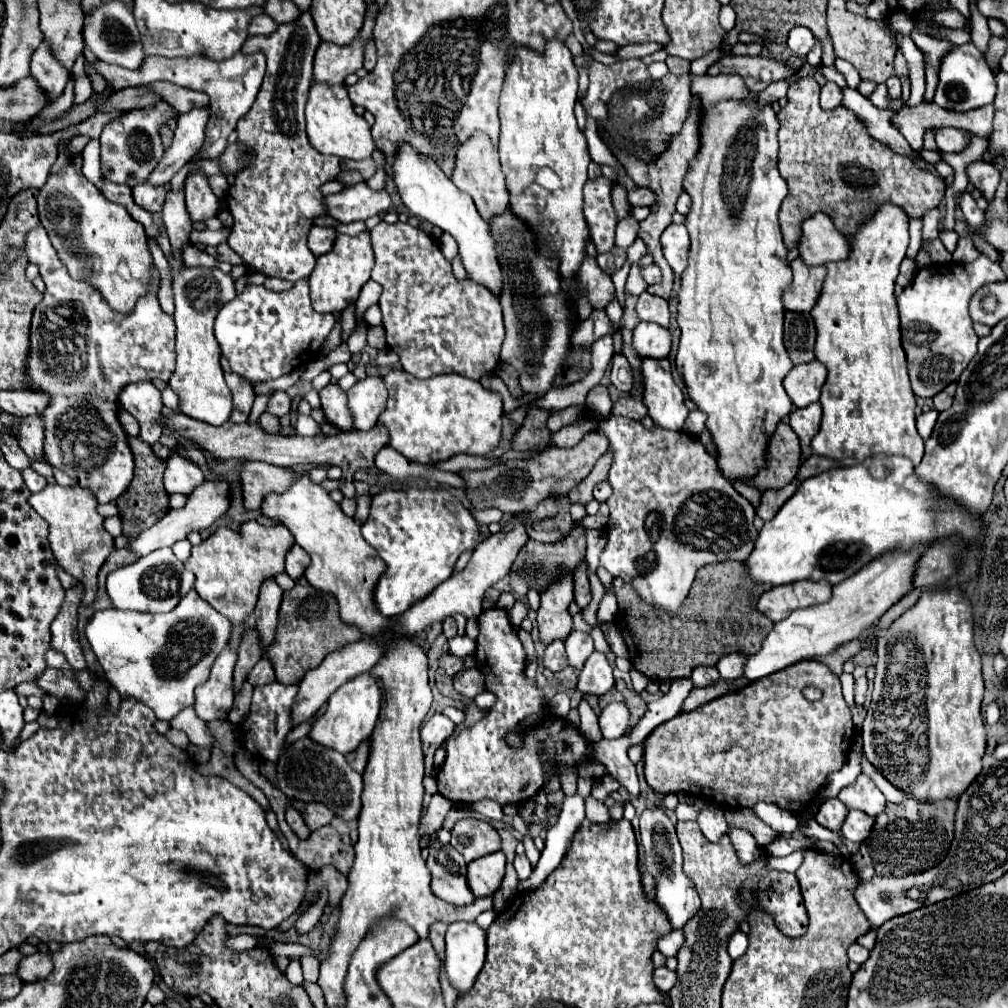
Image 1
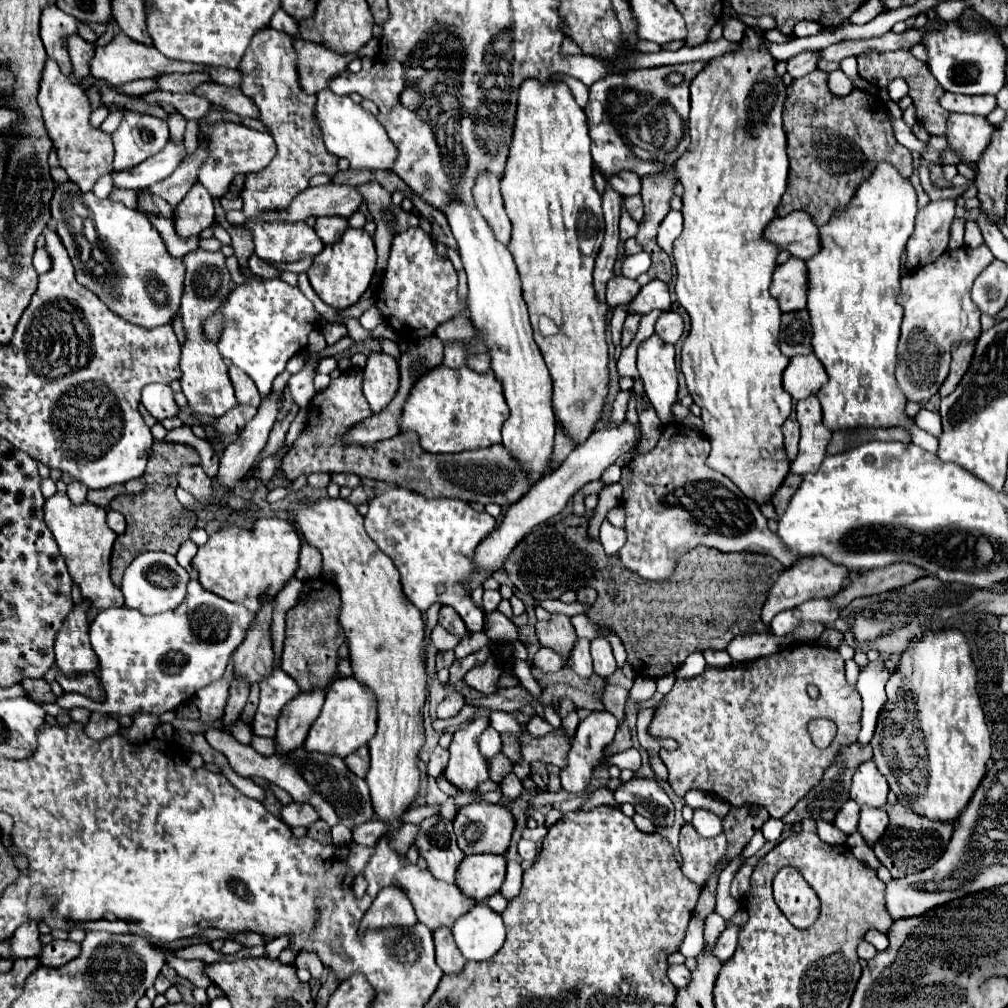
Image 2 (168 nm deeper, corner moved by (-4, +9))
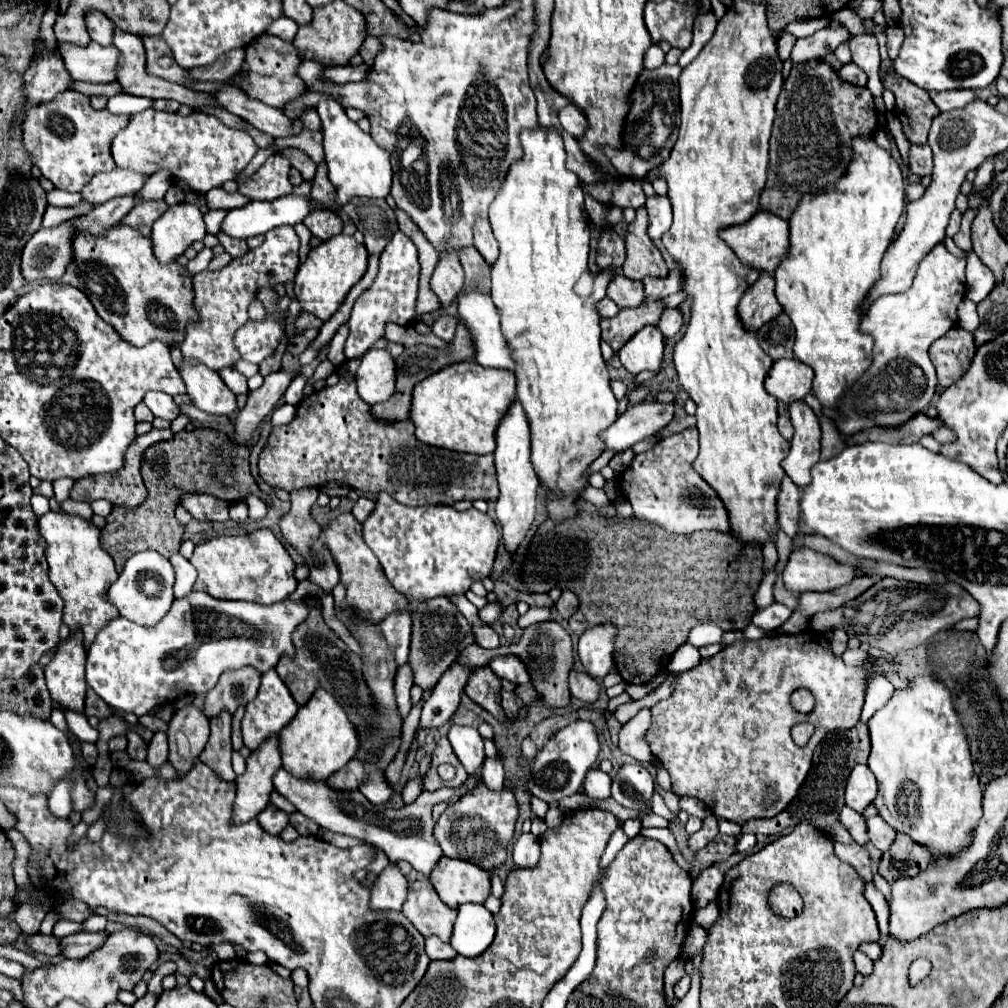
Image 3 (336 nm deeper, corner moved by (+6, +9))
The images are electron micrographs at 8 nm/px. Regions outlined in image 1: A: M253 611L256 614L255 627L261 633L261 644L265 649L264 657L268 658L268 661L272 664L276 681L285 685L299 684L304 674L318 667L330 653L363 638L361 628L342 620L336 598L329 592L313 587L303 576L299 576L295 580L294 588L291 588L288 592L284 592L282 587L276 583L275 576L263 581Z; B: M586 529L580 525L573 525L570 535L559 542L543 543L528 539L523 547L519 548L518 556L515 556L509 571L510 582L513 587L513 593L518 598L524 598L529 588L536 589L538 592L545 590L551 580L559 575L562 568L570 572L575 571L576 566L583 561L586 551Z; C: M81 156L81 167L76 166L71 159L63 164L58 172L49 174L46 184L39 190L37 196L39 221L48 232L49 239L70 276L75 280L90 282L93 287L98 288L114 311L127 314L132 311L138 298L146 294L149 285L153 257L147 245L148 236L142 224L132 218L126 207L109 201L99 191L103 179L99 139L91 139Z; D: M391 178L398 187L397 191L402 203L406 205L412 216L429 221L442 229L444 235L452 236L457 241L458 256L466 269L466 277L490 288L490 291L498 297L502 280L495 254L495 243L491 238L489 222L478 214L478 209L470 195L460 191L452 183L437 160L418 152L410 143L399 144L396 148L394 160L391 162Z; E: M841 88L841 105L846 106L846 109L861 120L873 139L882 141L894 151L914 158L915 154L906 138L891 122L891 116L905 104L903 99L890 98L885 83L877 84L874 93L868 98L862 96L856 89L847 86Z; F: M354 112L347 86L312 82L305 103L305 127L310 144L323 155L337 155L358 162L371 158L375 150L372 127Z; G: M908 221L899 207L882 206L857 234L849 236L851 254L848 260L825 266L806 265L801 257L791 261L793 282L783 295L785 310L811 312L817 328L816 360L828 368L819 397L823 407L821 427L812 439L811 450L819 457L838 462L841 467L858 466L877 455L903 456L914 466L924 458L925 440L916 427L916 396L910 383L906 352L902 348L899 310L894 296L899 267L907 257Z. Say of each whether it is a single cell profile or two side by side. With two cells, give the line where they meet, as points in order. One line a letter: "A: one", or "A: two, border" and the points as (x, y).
A: two, border (285, 592), (277, 611), (274, 636), (265, 649)
B: one
C: two, border (81, 167), (80, 170), (98, 188)
D: one
E: two, border (868, 97), (879, 108), (895, 111)
F: one
G: two, border (825, 265), (825, 278), (819, 296), (810, 309), (811, 311)

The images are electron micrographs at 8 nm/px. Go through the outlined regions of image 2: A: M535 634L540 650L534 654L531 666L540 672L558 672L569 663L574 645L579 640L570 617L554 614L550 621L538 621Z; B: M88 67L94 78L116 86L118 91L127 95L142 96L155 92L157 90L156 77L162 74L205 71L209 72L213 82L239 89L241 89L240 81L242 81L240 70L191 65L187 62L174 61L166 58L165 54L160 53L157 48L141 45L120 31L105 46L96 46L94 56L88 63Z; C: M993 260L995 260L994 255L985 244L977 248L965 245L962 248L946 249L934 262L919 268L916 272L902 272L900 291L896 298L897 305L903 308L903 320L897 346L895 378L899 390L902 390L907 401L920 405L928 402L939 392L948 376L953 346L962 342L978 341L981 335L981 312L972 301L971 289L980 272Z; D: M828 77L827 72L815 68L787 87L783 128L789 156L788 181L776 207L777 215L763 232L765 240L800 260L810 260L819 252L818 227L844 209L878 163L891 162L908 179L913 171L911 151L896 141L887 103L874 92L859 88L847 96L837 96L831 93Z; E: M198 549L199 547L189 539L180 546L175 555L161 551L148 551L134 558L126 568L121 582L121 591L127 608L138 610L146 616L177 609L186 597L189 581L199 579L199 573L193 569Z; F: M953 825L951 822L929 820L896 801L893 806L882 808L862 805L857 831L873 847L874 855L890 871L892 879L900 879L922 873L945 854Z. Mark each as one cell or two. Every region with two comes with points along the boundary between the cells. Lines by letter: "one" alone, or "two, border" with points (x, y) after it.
A: two, border (541, 647), (551, 648), (565, 664)
B: two, border (155, 78), (152, 76), (133, 79), (116, 86)
C: one
D: two, border (777, 215), (782, 216), (791, 211), (800, 210), (808, 214), (818, 226)
E: two, border (175, 555), (175, 559), (188, 572), (188, 576), (191, 579)
F: two, border (885, 807), (889, 822), (884, 833), (873, 846)

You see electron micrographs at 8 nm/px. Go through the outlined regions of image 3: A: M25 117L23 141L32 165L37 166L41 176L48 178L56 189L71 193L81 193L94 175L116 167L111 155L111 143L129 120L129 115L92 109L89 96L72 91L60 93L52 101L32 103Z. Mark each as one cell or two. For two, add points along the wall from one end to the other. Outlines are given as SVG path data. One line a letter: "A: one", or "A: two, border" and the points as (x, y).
A: one

